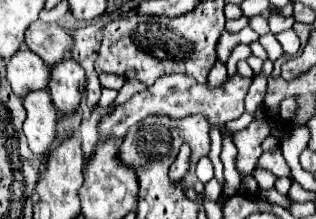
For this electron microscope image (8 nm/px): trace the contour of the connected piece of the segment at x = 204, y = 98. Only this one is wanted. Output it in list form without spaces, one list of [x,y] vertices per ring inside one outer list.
[[[162,76],[156,80],[154,86],[146,88],[144,92],[138,92],[136,96],[132,96],[128,102],[124,102],[122,106],[116,106],[114,112],[102,116],[100,124],[98,124],[98,136],[102,140],[108,140],[108,136],[122,140],[124,134],[128,132],[130,126],[134,126],[136,122],[144,120],[150,114],[164,114],[170,118],[184,118],[184,116],[192,116],[192,114],[204,114],[210,124],[218,126],[218,124],[226,124],[230,120],[236,120],[242,116],[244,112],[244,96],[248,92],[250,80],[242,78],[242,76],[234,76],[230,80],[226,80],[220,88],[208,88],[206,84],[198,84],[196,80],[188,78],[188,76]]]

